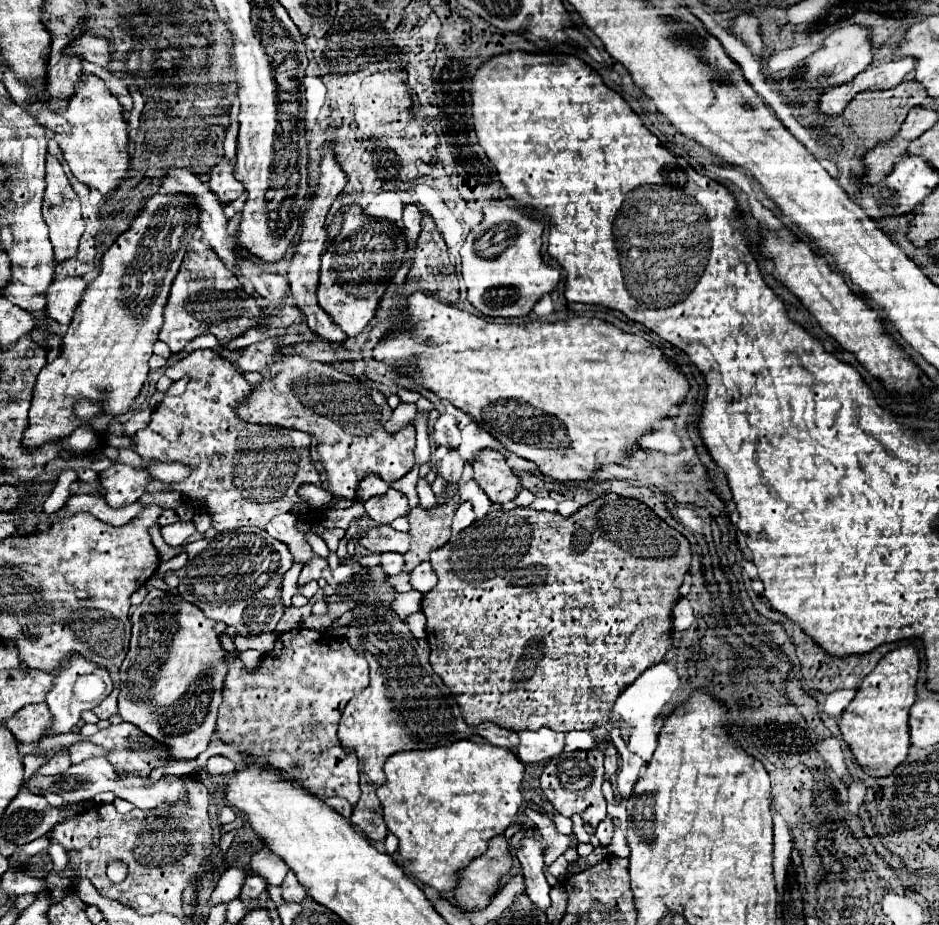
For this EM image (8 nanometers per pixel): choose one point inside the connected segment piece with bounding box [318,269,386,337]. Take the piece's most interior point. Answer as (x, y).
(345, 304)

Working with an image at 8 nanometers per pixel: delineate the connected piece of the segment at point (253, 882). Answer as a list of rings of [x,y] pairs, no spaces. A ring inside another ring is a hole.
[[[250,875],[250,877],[246,877],[244,889],[242,889],[242,893],[240,893],[240,899],[242,899],[246,905],[254,907],[258,895],[260,895],[266,887],[268,887],[266,879],[262,879],[262,877],[258,877],[258,875]]]

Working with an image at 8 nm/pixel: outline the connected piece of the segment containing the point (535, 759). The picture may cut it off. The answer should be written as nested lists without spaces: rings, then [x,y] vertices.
[[[548,727],[538,731],[518,731],[520,743],[516,745],[516,757],[522,763],[540,763],[552,759],[564,749],[564,733],[556,733]]]

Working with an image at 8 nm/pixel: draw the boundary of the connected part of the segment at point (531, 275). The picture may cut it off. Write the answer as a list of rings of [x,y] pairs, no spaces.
[[[506,203],[484,207],[484,221],[470,231],[460,249],[462,277],[468,289],[468,301],[480,313],[506,319],[526,317],[532,311],[534,303],[558,285],[558,269],[552,269],[542,261],[542,233],[544,221],[532,219],[516,207],[510,207]]]

